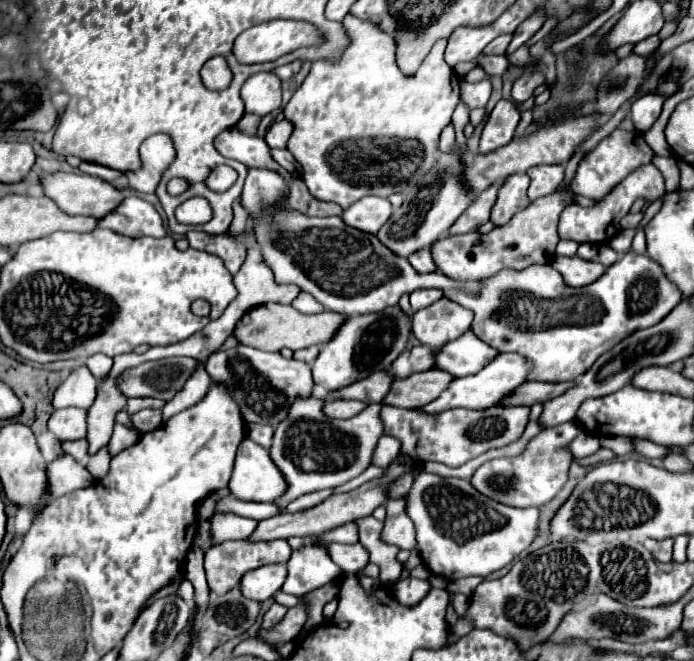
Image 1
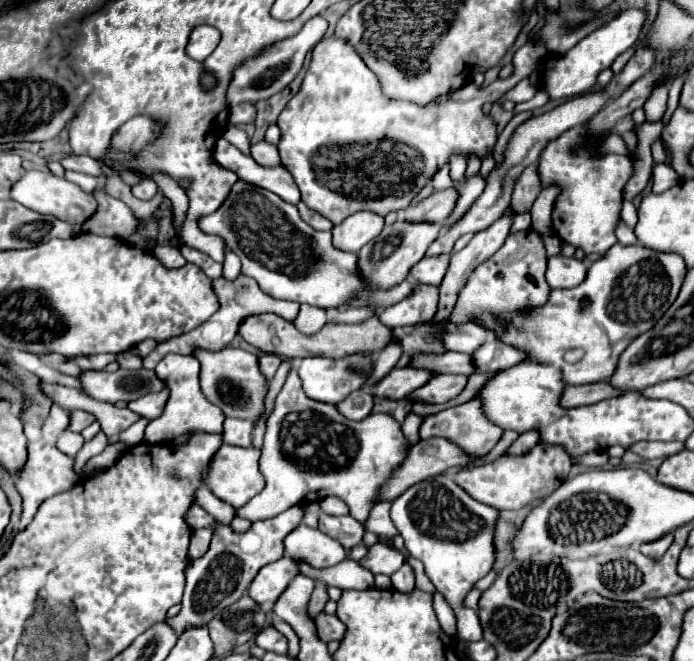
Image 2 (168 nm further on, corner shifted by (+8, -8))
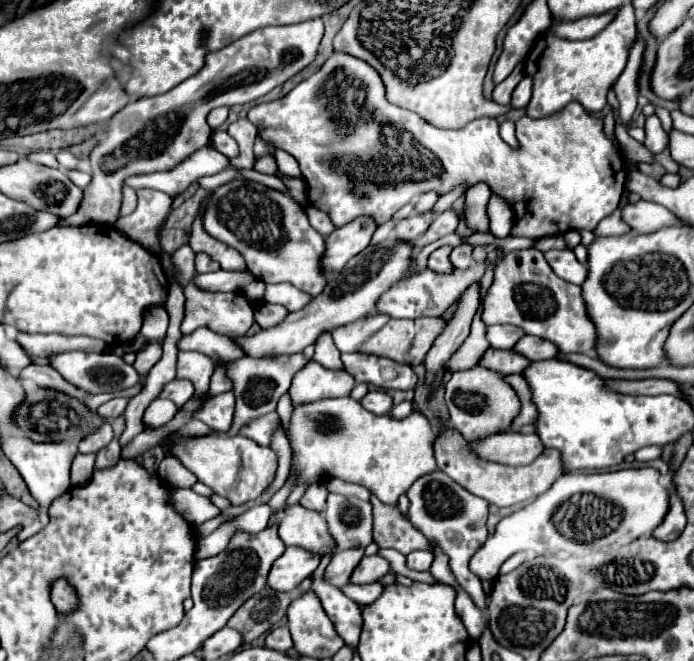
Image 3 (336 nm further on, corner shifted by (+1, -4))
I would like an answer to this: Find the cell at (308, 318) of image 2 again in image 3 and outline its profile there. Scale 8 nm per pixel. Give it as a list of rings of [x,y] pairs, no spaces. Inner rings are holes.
[[[324,331],[324,335],[318,335],[318,339],[314,343],[314,357],[312,359],[328,369],[342,369],[340,351],[336,349],[332,335],[328,331]]]

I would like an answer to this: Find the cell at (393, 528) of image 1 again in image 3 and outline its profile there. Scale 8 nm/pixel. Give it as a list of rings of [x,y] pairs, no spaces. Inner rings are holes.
[[[380,555],[362,557],[362,561],[358,563],[358,567],[354,569],[354,573],[350,577],[350,583],[374,583],[380,577],[384,577],[386,573],[390,573],[388,559],[384,559]]]

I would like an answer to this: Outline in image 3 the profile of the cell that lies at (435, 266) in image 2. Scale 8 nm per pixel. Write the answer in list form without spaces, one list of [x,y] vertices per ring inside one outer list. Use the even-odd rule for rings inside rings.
[[[460,245],[460,247],[454,247],[452,253],[450,253],[450,259],[452,259],[452,267],[454,269],[468,269],[472,265],[472,247],[470,245]]]

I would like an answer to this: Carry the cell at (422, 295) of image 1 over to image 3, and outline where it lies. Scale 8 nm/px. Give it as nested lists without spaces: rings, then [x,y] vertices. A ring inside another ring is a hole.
[[[473,246],[473,257],[475,265],[464,271],[452,271],[452,275],[436,275],[436,271],[428,271],[424,269],[422,273],[410,277],[410,279],[402,279],[398,281],[390,291],[386,291],[376,307],[380,313],[388,313],[394,319],[420,319],[420,317],[440,317],[450,305],[454,305],[454,301],[458,299],[458,295],[462,293],[462,289],[466,289],[468,283],[472,281],[480,281],[486,271],[486,255],[488,247]]]

